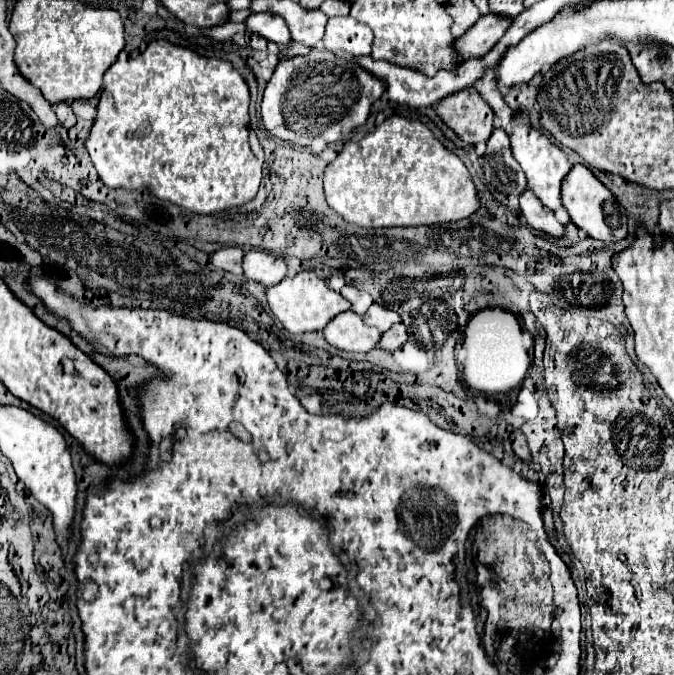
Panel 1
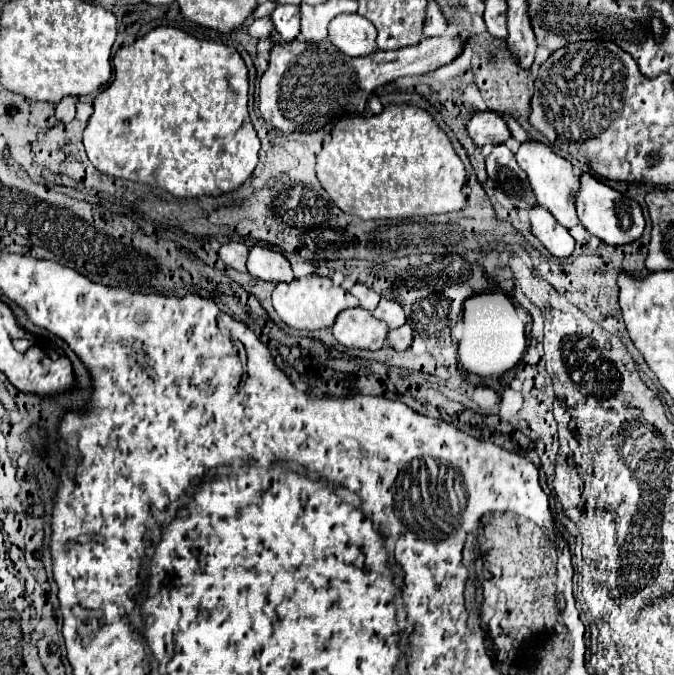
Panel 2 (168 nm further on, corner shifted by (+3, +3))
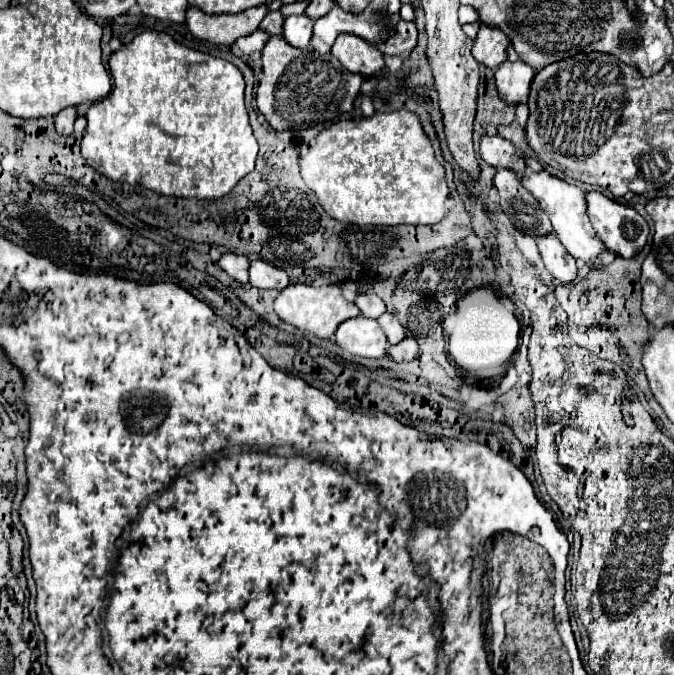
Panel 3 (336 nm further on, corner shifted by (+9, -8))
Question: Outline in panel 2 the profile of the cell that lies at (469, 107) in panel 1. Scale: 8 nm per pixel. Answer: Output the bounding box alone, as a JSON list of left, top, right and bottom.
[466,112,512,146]

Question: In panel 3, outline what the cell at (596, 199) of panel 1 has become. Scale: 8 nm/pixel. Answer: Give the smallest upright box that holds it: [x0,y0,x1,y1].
[586,191,648,257]

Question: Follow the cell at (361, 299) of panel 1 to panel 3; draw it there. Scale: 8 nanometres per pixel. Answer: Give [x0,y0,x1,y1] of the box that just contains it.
[354,293,386,319]

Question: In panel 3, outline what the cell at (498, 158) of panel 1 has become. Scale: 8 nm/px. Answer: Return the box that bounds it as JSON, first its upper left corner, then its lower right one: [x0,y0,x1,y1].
[494,169,552,237]

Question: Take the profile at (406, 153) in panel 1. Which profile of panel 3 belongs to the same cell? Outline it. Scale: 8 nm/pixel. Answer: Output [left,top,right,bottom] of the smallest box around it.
[300,109,450,225]

